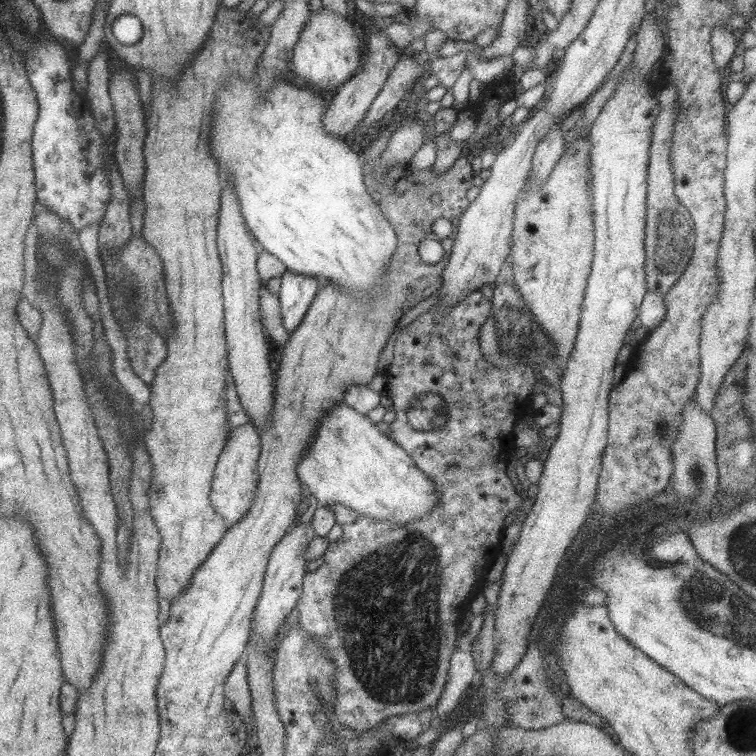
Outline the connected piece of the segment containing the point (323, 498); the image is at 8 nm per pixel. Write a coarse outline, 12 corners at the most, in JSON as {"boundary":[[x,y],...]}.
{"boundary":[[344,402],[297,475],[319,506],[405,526],[440,500],[408,452]]}

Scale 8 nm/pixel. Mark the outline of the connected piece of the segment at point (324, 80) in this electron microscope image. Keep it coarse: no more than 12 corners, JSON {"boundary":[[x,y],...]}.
{"boundary":[[312,12],[292,54],[306,87],[332,97],[360,70],[353,19]]}

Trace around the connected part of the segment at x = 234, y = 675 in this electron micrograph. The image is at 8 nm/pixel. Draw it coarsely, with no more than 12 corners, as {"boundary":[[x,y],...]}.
{"boundary":[[245,658],[234,664],[224,692],[234,714],[252,724]]}

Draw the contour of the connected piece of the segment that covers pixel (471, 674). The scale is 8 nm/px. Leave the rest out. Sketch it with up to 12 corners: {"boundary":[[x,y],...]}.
{"boundary":[[484,612],[474,616],[452,653],[449,677],[434,718],[450,716],[477,680],[472,641]]}

